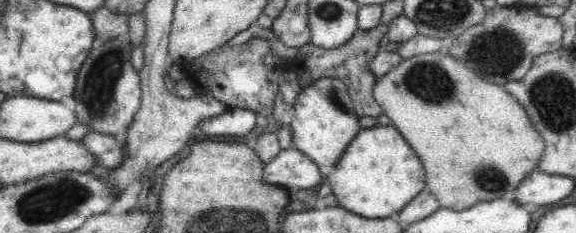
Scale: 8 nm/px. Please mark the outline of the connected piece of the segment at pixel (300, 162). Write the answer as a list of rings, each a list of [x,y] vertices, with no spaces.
[[[290,147],[281,149],[276,157],[263,164],[262,179],[293,194],[298,190],[314,187],[322,179],[322,175],[308,156]]]

